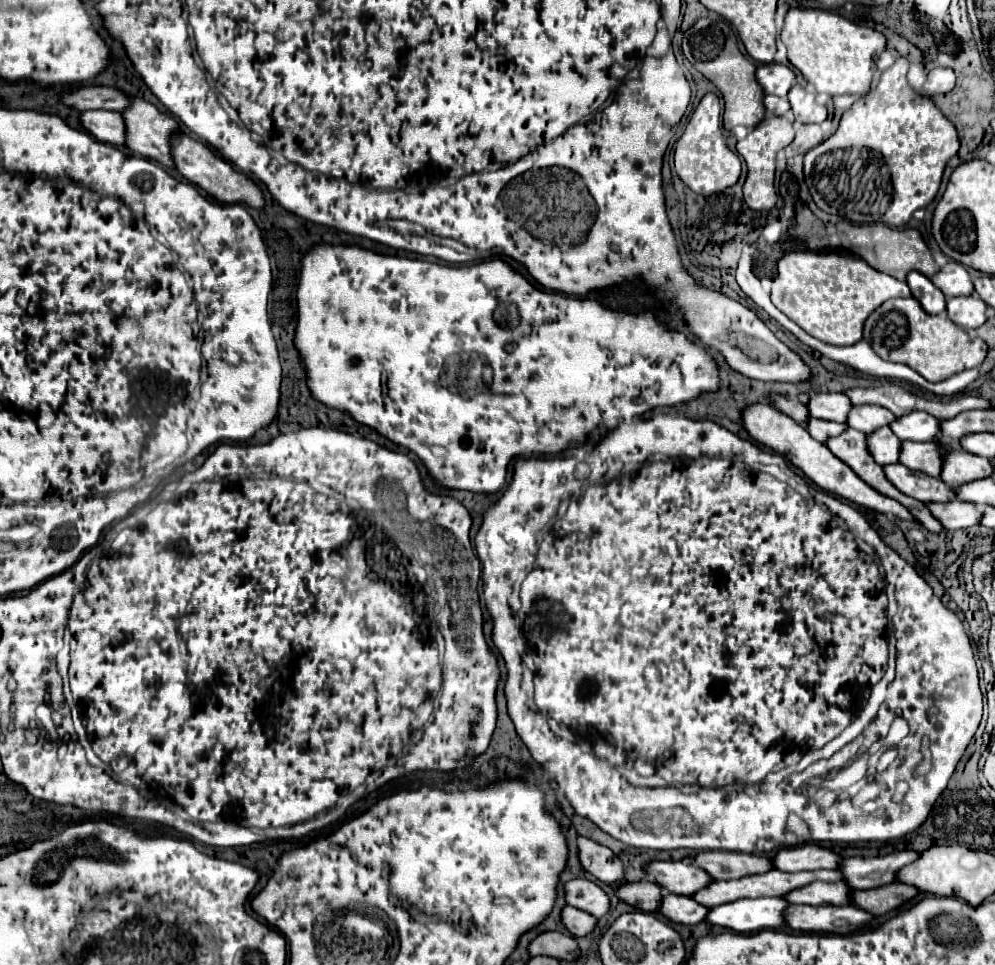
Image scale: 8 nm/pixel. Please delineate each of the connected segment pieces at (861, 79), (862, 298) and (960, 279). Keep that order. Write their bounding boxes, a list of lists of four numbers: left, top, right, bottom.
[[781,8,885,96],[771,250,911,346],[931,262,973,296]]

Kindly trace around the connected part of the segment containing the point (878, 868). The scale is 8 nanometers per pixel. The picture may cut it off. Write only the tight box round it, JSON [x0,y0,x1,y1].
[839,850,917,890]

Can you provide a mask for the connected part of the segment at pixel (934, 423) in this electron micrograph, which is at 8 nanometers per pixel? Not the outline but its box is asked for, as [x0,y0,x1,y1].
[889,412,939,442]

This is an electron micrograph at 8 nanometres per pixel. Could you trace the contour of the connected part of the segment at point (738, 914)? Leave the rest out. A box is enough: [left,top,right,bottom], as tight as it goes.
[705,898,787,932]

